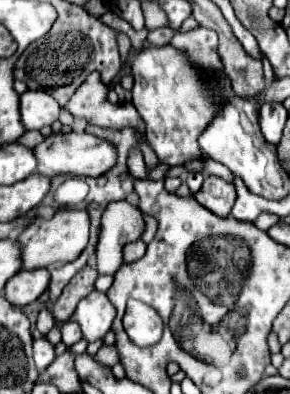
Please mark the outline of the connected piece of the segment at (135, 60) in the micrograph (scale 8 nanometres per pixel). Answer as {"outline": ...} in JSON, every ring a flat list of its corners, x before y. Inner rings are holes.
{"outline":[[144,41,132,57,130,69,134,77,132,87,132,103,140,117,146,123,146,141,158,155,162,163,182,165,188,159,200,159,198,135,206,129,214,111,218,111,220,103,214,103,214,97,206,97,202,93,204,79,200,79,200,71,196,71,184,55,178,53,172,45,152,45]]}

